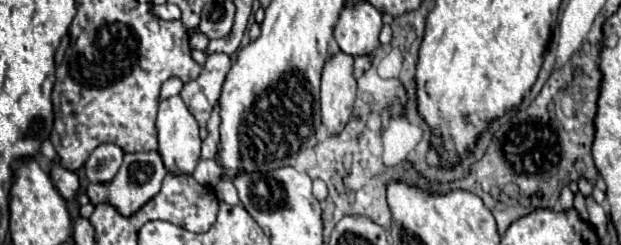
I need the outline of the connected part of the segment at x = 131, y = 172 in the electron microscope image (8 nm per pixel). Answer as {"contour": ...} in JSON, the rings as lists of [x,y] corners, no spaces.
{"contour":[[[156,151],[128,153],[128,155],[124,155],[124,163],[110,183],[90,183],[88,185],[88,197],[94,205],[100,205],[100,203],[112,205],[120,215],[132,217],[138,209],[142,209],[160,191],[164,177],[166,177],[166,169]]]}

